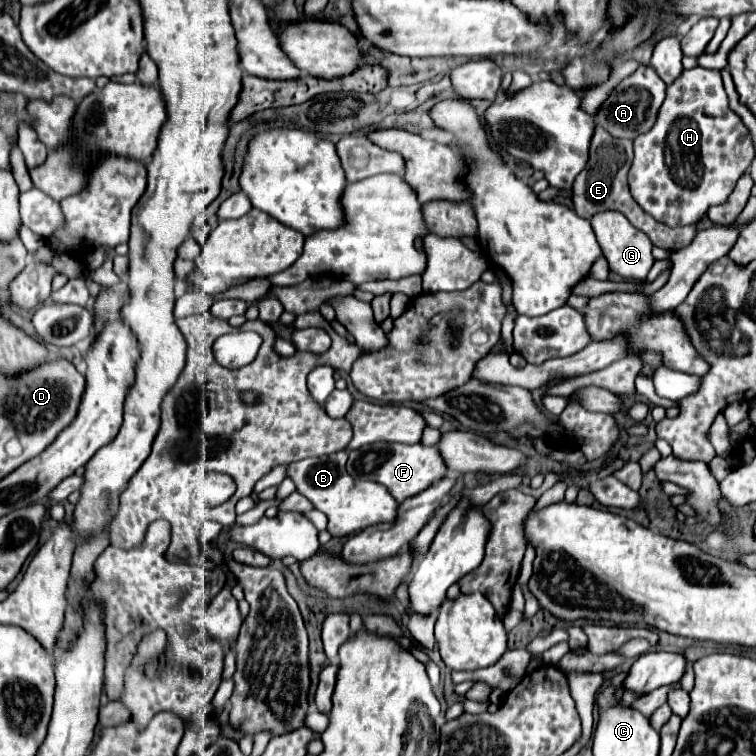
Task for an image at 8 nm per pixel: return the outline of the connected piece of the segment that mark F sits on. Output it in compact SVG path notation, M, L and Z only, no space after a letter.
M374 443L356 451L350 451L348 455L348 473L356 479L368 479L384 485L398 503L404 499L424 491L434 481L442 479L448 469L444 467L444 461L436 447L424 447L424 445L402 445L402 443Z

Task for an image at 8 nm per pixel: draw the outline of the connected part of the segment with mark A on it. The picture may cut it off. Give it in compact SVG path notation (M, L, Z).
M640 65L630 77L622 79L612 89L612 95L608 95L608 99L600 105L600 111L596 113L596 123L612 137L636 139L636 135L642 135L652 129L664 99L666 99L666 85L662 83L662 79L656 75L652 67Z

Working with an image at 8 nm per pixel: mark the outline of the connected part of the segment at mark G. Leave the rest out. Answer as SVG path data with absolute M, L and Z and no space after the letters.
M606 211L606 213L598 213L590 219L592 229L596 233L596 239L602 247L602 255L606 257L610 271L624 277L624 279L634 279L634 281L644 281L648 271L654 265L654 257L652 257L652 243L650 239L640 233L634 225L630 225L628 219L624 219L622 213L616 211Z

